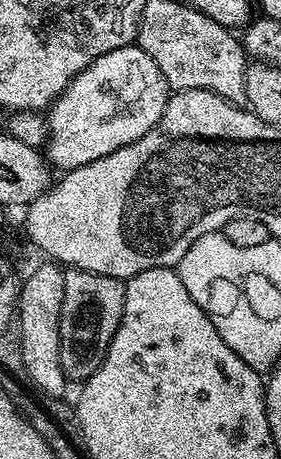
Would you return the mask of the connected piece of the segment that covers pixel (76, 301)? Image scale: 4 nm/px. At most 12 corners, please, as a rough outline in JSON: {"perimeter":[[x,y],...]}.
{"perimeter":[[66,269],[60,365],[86,381],[124,315],[117,277]]}

